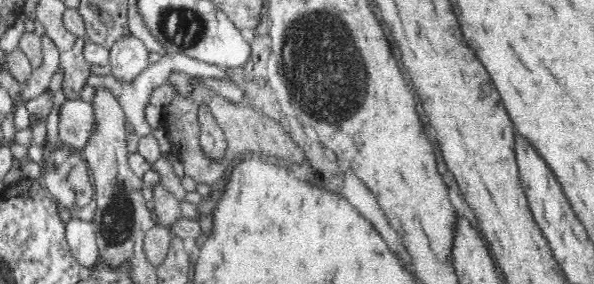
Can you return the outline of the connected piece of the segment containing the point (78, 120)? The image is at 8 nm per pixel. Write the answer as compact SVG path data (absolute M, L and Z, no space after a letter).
M67 99L59 110L58 141L64 148L79 153L93 137L98 119L87 102Z

